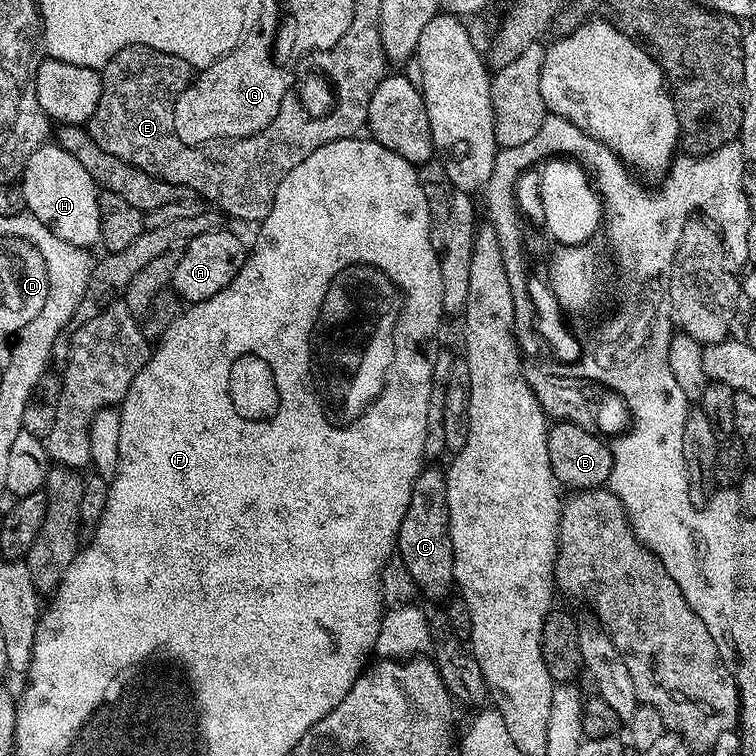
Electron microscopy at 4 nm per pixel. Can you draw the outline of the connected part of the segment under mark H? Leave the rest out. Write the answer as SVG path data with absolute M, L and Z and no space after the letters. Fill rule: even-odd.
M55 142L41 144L24 163L18 181L22 193L22 204L34 218L38 218L58 238L66 242L91 249L100 238L100 215L98 202L100 192L94 178L84 169L82 162Z

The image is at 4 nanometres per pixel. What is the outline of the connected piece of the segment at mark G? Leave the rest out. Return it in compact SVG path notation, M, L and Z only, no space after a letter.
M234 49L218 62L203 69L188 88L182 90L174 105L174 130L181 142L203 146L217 140L241 140L247 136L257 136L263 128L270 126L270 122L274 122L282 102L280 92L286 94L284 80L280 80L284 72L280 72L276 64L252 64L252 60L256 60L256 56L244 56L244 52Z

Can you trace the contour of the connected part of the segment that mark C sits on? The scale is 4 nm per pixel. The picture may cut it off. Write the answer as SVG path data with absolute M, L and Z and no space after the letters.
M424 466L420 469L414 490L410 494L410 506L406 506L406 514L398 530L396 552L410 570L410 576L414 578L417 593L421 597L443 601L453 591L454 554L448 533L446 478L444 472L436 469L436 466Z

